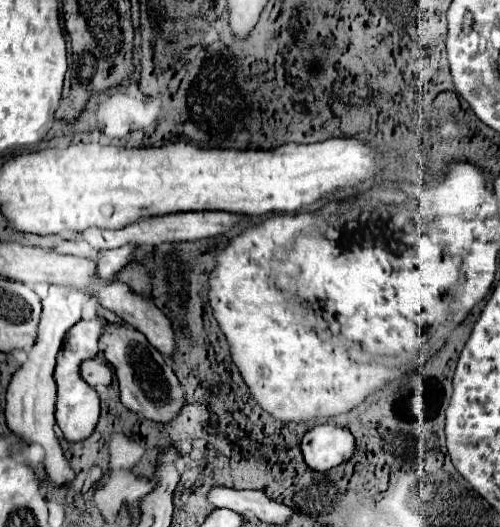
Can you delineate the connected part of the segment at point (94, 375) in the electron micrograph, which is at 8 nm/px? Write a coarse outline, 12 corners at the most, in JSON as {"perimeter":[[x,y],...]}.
{"perimeter":[[88,359],[80,375],[92,387],[110,385],[110,365]]}

